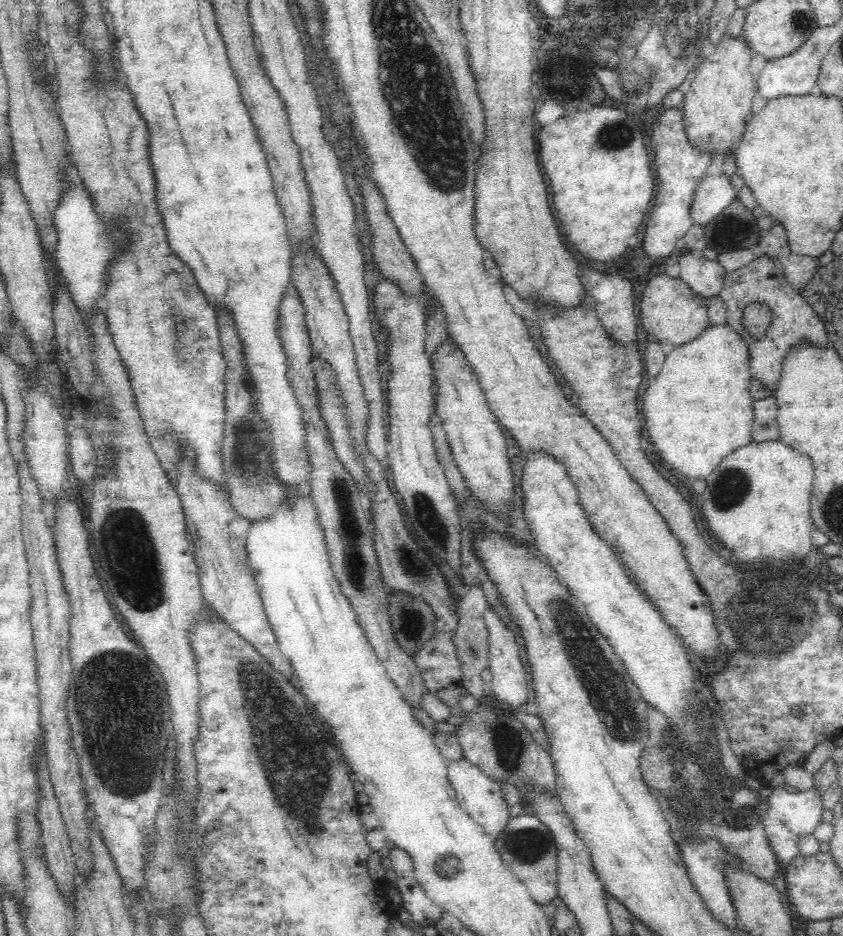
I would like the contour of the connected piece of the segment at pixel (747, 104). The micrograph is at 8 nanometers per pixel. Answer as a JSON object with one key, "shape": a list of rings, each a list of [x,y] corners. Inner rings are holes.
{"shape":[[[726,36],[715,48],[694,71],[683,100],[684,128],[690,145],[710,151],[712,156],[713,153],[734,152],[732,146],[742,138],[752,116],[751,104],[757,88],[751,72],[753,51],[742,36]]]}

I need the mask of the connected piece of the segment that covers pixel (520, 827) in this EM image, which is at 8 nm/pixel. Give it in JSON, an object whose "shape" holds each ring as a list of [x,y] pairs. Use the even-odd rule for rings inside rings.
{"shape":[[[521,812],[510,818],[506,828],[493,841],[504,866],[514,873],[540,906],[550,903],[557,896],[558,849],[549,828],[534,814]]]}

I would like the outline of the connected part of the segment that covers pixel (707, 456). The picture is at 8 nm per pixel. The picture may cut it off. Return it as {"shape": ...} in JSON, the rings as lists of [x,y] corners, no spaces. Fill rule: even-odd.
{"shape":[[[728,323],[708,325],[690,342],[668,351],[662,370],[643,396],[642,418],[655,451],[680,474],[706,478],[730,451],[751,441],[750,356],[742,335]]]}

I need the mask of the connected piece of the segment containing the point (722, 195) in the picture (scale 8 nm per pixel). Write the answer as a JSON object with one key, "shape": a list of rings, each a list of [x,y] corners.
{"shape":[[[721,173],[718,176],[706,174],[698,183],[690,217],[692,222],[704,226],[736,199],[736,189],[732,186],[729,177]]]}

